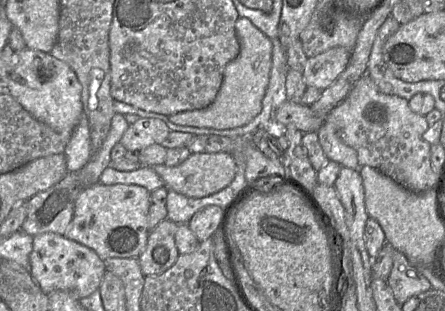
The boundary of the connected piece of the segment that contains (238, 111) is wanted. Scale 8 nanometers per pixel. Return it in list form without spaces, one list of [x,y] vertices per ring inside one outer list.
[[[245,17],[236,20],[235,33],[240,46],[239,54],[226,65],[222,84],[214,101],[204,109],[183,111],[168,116],[170,122],[180,126],[226,130],[247,124],[261,112],[262,100],[270,79],[273,43]]]

